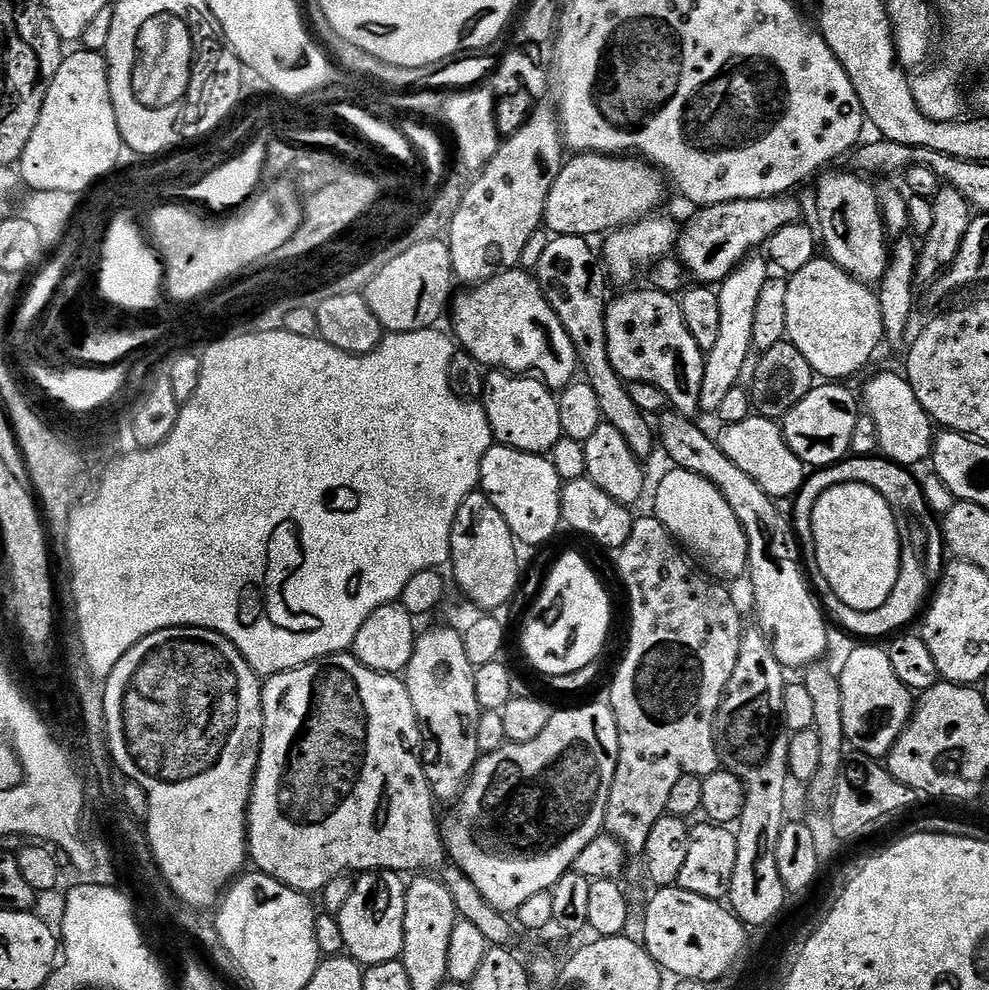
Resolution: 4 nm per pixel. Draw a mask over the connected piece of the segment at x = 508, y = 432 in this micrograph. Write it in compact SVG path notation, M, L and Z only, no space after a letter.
M489 371L484 378L482 403L490 422L492 439L497 444L543 456L551 453L552 447L564 436L562 418L558 418L560 401L557 393L535 375Z

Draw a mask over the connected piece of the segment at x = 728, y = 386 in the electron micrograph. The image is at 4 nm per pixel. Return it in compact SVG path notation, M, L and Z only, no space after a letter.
M753 254L742 261L719 285L718 295L722 318L718 325L718 342L714 342L714 350L707 352L704 357L700 395L701 413L719 413L722 401L729 396L730 390L738 387L742 374L742 362L746 362L754 352L752 347L754 310L758 307L758 294L762 294L762 286L766 286L768 279L770 279L769 261L763 255Z

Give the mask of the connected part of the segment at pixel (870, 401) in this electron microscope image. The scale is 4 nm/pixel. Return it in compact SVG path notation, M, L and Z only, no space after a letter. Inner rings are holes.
M884 372L876 376L862 392L863 411L874 422L878 430L879 451L887 459L903 466L913 466L929 459L932 455L934 425L926 414L922 402L918 402L918 394L909 386L903 375L895 376L892 372Z

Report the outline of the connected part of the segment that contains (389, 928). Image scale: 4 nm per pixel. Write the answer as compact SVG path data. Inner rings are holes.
M379 871L365 872L355 877L355 884L353 886L353 893L350 898L346 900L346 904L342 906L342 910L338 915L340 921L340 936L344 939L344 944L348 947L347 955L355 960L361 966L371 966L374 964L381 964L382 962L390 962L391 960L401 959L404 955L404 923L406 922L406 894L408 893L406 887L406 880L401 873L385 871L381 874Z

